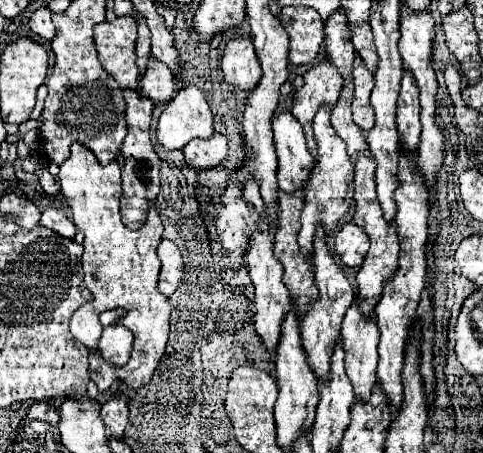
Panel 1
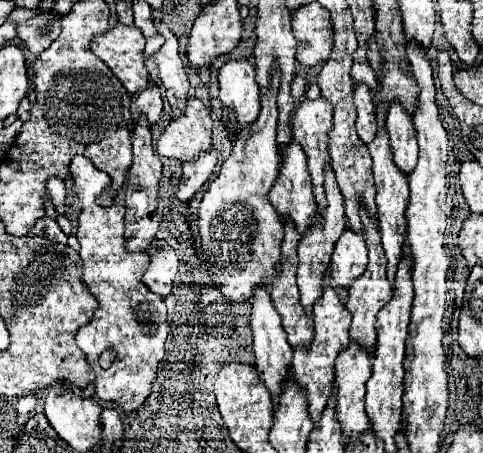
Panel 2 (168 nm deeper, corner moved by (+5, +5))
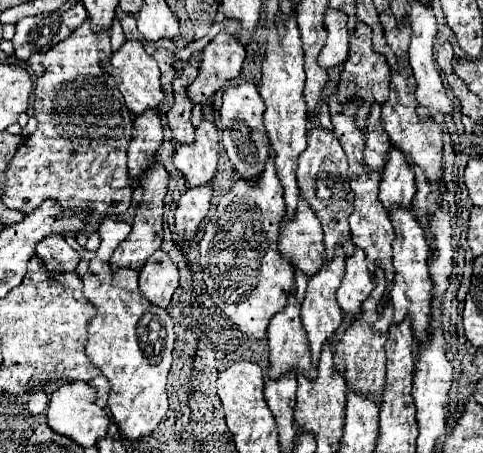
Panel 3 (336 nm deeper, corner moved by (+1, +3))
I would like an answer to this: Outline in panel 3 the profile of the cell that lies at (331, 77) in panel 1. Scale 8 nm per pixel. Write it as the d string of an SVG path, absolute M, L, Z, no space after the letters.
M314 126L308 130L308 146L298 158L298 186L302 196L308 200L312 210L316 212L322 228L324 228L324 246L326 258L334 256L334 246L342 244L346 256L354 252L354 244L350 242L350 226L348 214L352 212L352 204L346 202L350 188L348 188L348 162L346 154L332 130Z

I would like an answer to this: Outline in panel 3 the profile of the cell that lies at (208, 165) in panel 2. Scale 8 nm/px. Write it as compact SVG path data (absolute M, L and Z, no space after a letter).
M190 186L186 192L182 192L182 198L176 206L176 228L184 238L190 238L196 234L200 222L204 220L212 200L212 186Z

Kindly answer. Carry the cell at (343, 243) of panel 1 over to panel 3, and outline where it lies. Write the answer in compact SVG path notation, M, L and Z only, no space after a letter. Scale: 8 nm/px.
M354 248L354 254L346 258L346 272L336 292L342 312L354 318L360 312L360 304L370 296L372 288L374 284L372 284L372 274L366 264L366 254L362 248Z

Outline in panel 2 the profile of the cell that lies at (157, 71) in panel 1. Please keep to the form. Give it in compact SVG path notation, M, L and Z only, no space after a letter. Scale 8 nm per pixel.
M150 84L146 90L138 92L132 96L132 126L138 122L140 114L146 116L148 124L154 126L160 116L162 116L162 98L160 98L160 88L156 84Z

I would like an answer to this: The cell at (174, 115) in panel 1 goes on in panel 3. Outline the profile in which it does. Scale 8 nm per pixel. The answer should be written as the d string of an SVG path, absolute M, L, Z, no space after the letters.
M202 120L196 128L196 140L192 144L180 144L178 150L172 156L174 166L184 174L188 180L188 186L200 186L200 184L210 184L210 180L216 174L218 166L218 130L212 120Z

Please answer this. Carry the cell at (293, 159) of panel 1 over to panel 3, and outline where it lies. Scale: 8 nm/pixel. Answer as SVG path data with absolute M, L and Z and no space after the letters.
M300 196L298 208L292 218L284 216L278 224L280 238L278 246L284 252L284 258L300 268L306 276L312 276L322 264L324 244L322 244L322 226L310 204Z

